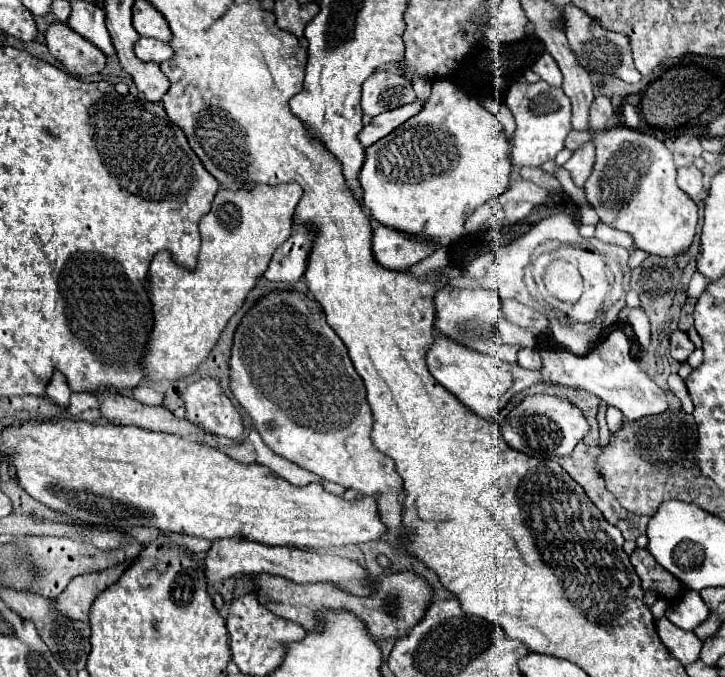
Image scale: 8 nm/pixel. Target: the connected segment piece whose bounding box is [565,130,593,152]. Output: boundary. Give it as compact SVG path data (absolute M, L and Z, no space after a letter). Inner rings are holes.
M571 130L567 134L567 140L565 140L565 148L569 148L571 152L577 150L581 144L585 144L587 140L591 140L593 136L589 132L579 132L579 130Z

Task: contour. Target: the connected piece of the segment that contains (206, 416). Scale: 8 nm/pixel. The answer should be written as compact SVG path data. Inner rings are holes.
M203 378L191 384L185 390L185 408L187 420L201 424L201 428L207 428L217 436L243 442L245 438L243 420L233 402L223 394L217 380Z

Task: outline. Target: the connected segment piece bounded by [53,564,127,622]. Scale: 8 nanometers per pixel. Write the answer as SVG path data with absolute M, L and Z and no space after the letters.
M119 564L117 568L107 568L105 572L77 576L73 582L67 584L67 588L57 598L53 598L55 612L69 620L87 622L89 608L91 608L93 600L97 598L97 594L103 592L113 582L117 582L125 568L127 568L127 564Z

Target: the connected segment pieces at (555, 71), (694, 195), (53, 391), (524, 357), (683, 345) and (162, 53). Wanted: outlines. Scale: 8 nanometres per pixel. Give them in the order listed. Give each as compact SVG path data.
M547 52L531 66L531 70L537 72L541 76L541 80L545 80L551 88L561 88L561 84L563 84L561 70L557 68L557 64L553 64L553 58Z
M695 166L679 168L677 170L677 184L691 200L697 200L699 194L703 192L703 174Z
M55 370L55 374L53 374L51 382L47 384L47 390L45 390L45 392L47 392L49 400L53 400L55 404L67 406L67 404L69 404L69 394L71 394L71 390L69 390L69 384L67 384L65 374L59 372L59 370Z
M535 348L521 350L517 364L519 364L521 368L527 368L527 370L539 370L539 368L541 368L541 356L539 356L539 352L537 352Z
M675 330L675 332L671 334L671 356L673 356L679 364L687 362L689 354L691 354L693 350L695 350L695 346L693 346L693 342L689 340L689 336L687 336L685 332Z
M139 38L139 42L135 44L135 56L143 62L165 62L173 58L173 48L165 42L153 40L153 38Z

